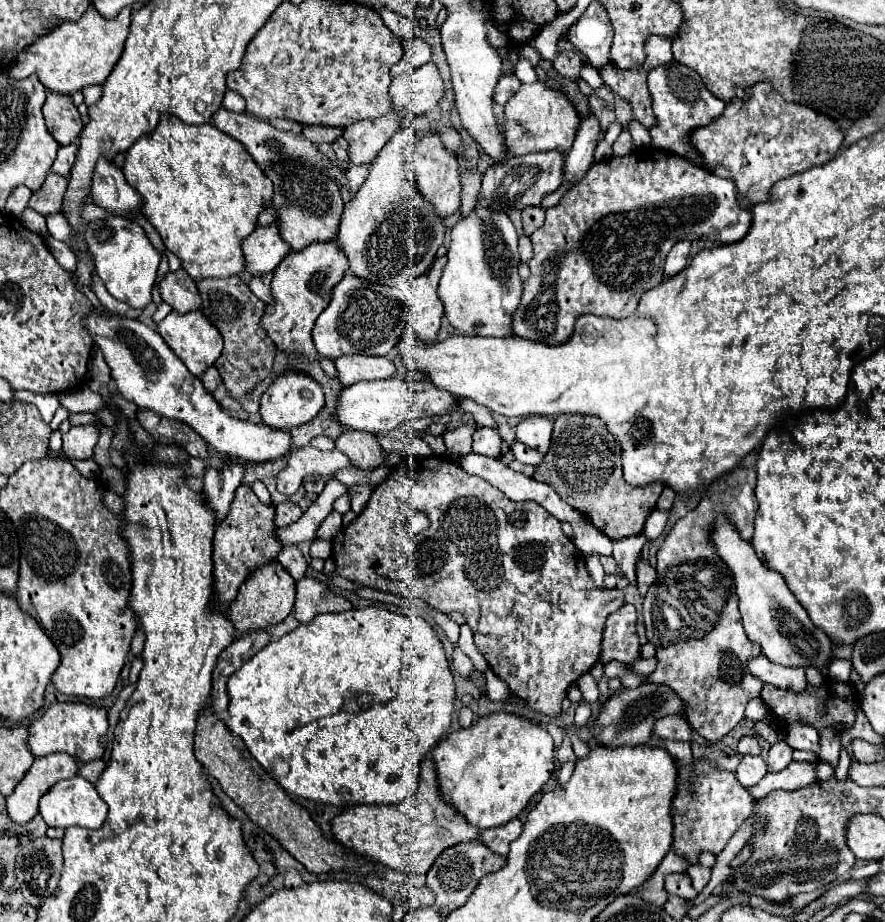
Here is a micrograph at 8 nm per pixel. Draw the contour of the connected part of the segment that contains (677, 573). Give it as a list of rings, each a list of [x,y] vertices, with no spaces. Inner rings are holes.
[[[739,468],[731,476],[723,476],[715,486],[707,490],[695,510],[691,510],[685,518],[675,522],[671,532],[665,536],[659,552],[657,552],[657,580],[651,584],[645,602],[643,616],[647,628],[647,640],[657,646],[657,670],[647,676],[647,682],[667,684],[679,692],[683,702],[687,704],[687,720],[691,728],[709,742],[719,742],[731,728],[735,728],[745,716],[747,704],[761,694],[763,682],[757,676],[751,676],[747,670],[747,662],[751,658],[761,656],[761,646],[751,642],[741,626],[737,596],[735,596],[735,580],[729,566],[717,556],[715,546],[711,544],[711,528],[715,526],[717,516],[725,516],[731,520],[735,528],[739,528],[739,536],[743,540],[751,540],[753,536],[753,518],[757,512],[757,500],[753,494],[755,488],[755,470]],[[663,596],[671,596],[669,602]]]

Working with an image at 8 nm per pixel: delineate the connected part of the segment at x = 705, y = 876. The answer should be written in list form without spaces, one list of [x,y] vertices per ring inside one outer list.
[[[699,864],[691,865],[687,870],[689,876],[692,879],[693,888],[697,894],[701,894],[709,882],[709,876],[711,876],[711,870],[705,868],[705,866],[699,866]]]

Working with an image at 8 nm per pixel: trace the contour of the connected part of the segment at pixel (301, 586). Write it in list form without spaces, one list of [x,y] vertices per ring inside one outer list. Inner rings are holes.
[[[303,578],[297,582],[297,600],[295,600],[295,618],[301,624],[309,624],[321,612],[345,612],[353,604],[331,592],[325,584],[315,578]]]

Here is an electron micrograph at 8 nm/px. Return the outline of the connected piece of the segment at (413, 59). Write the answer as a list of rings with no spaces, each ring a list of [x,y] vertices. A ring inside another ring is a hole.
[[[415,36],[409,42],[409,46],[405,48],[403,58],[391,68],[391,76],[399,76],[403,72],[409,72],[413,68],[419,68],[419,66],[427,64],[429,60],[431,60],[431,46],[425,40],[421,40],[421,38]]]

